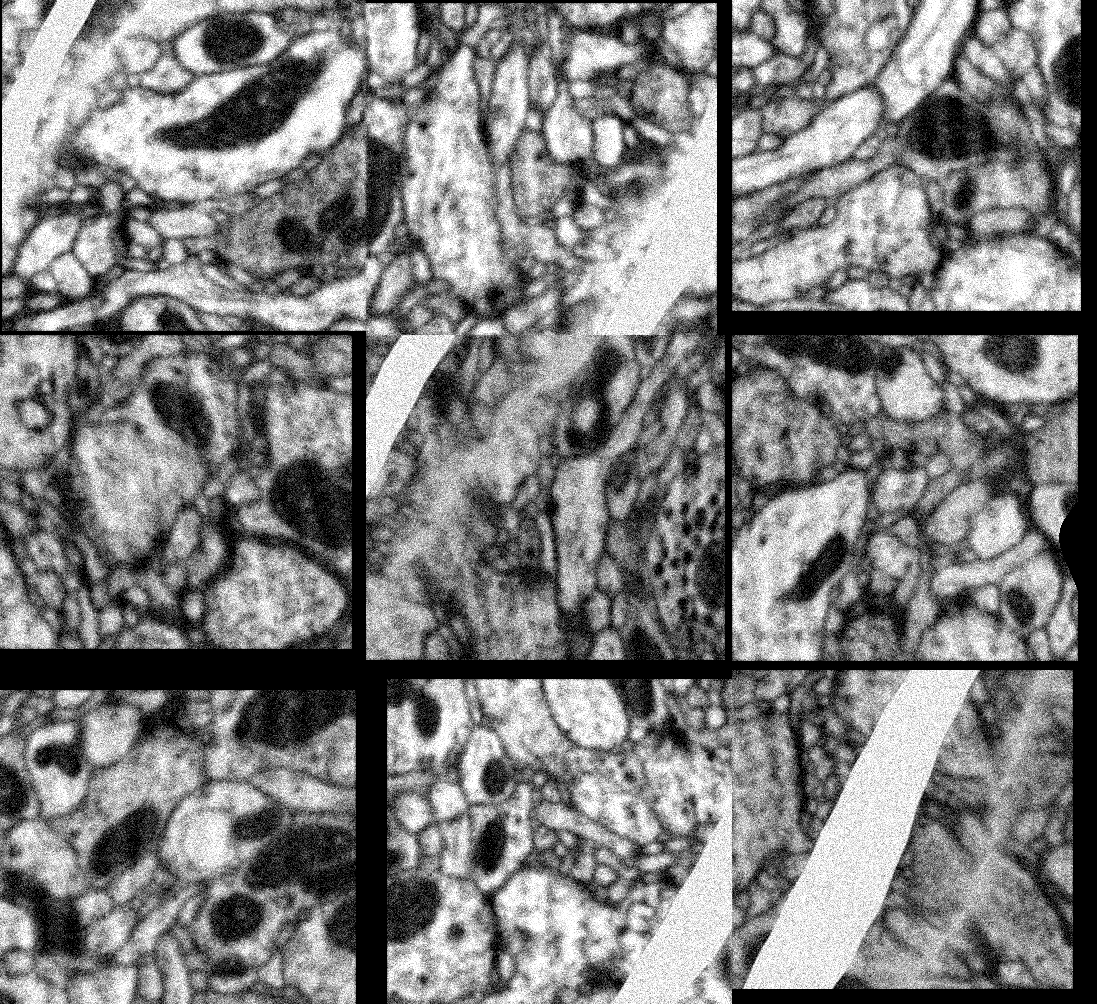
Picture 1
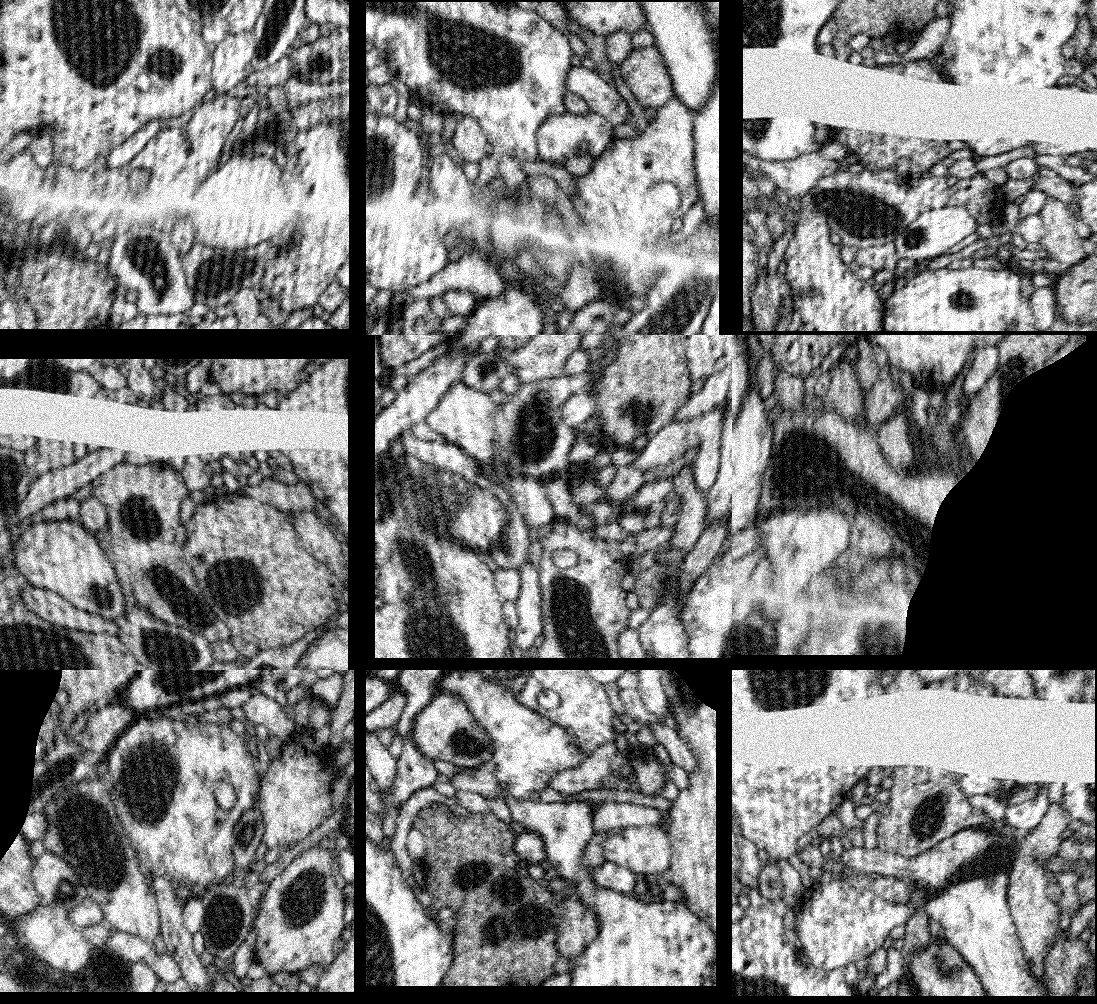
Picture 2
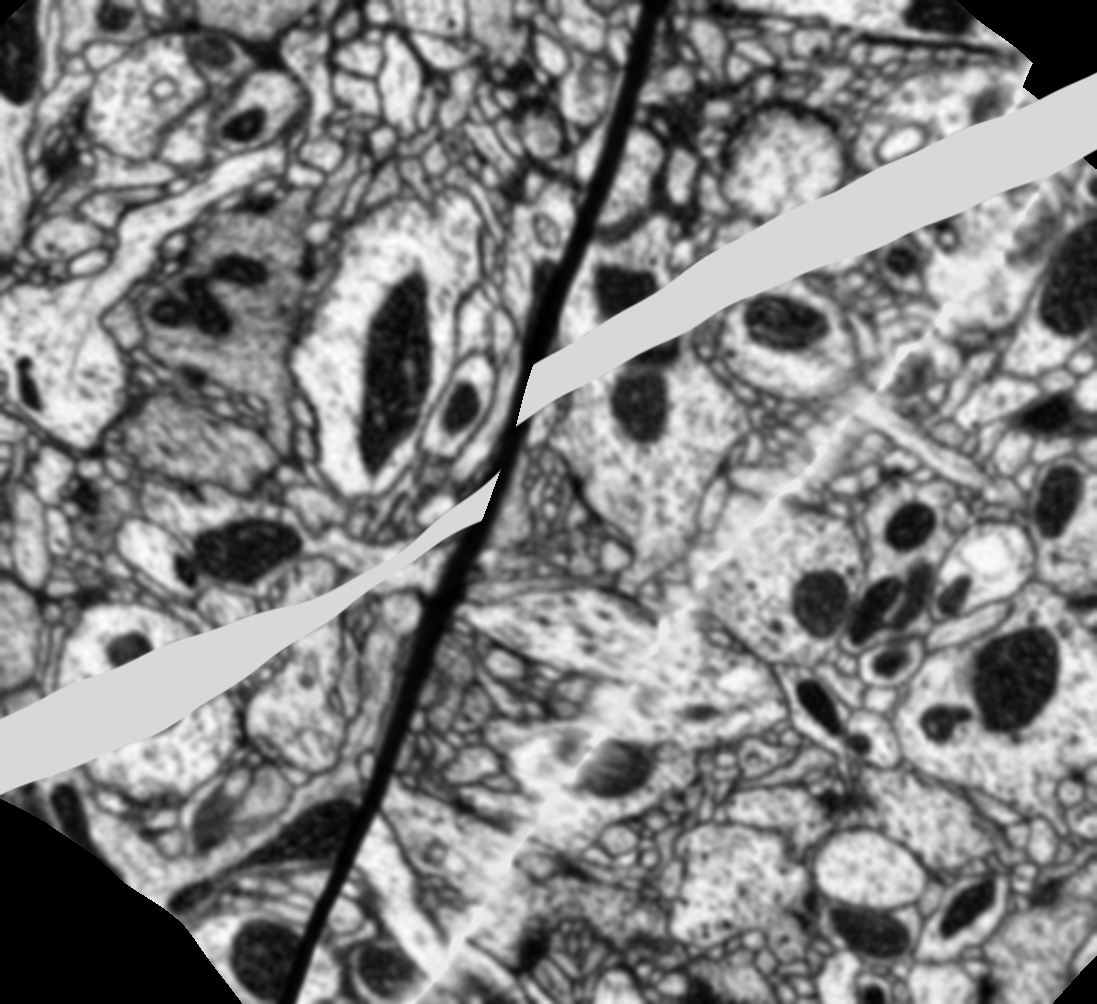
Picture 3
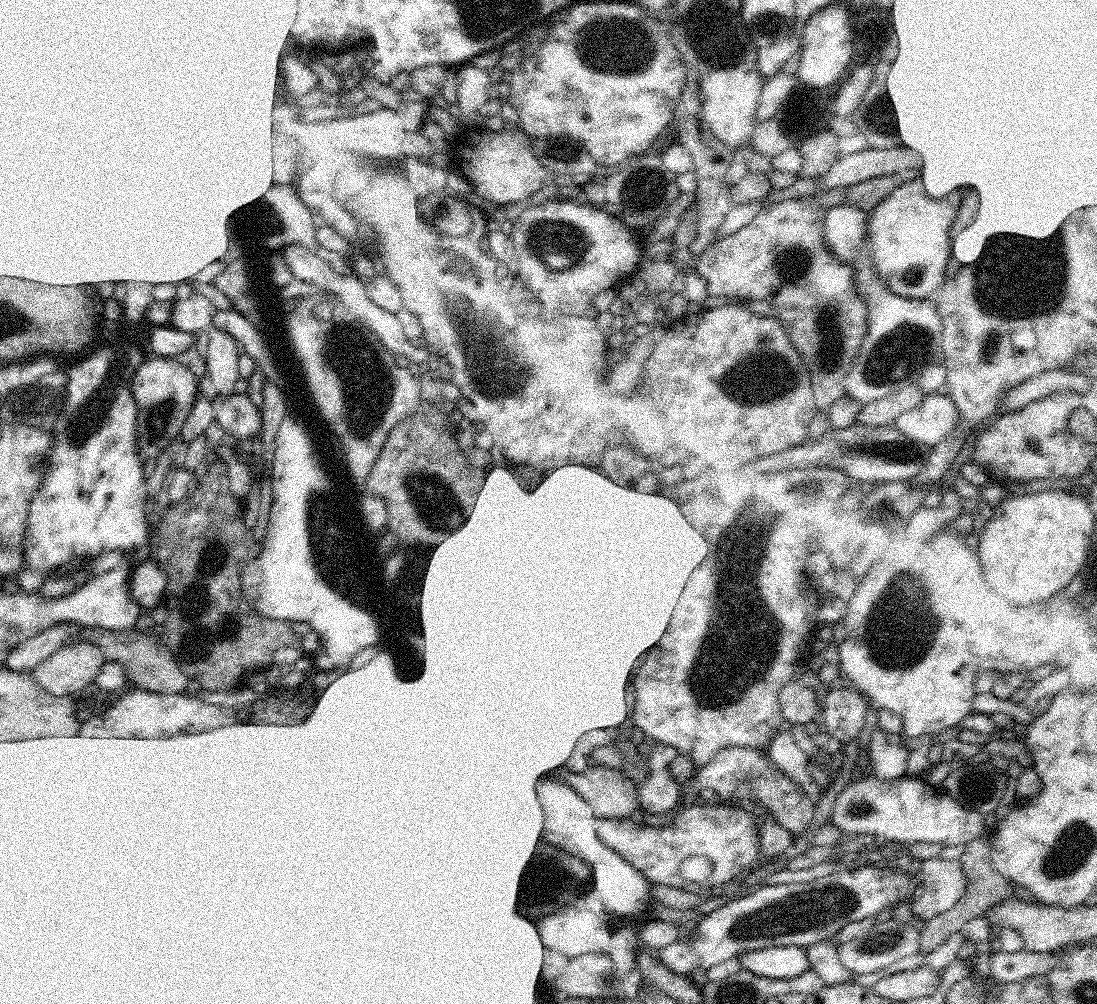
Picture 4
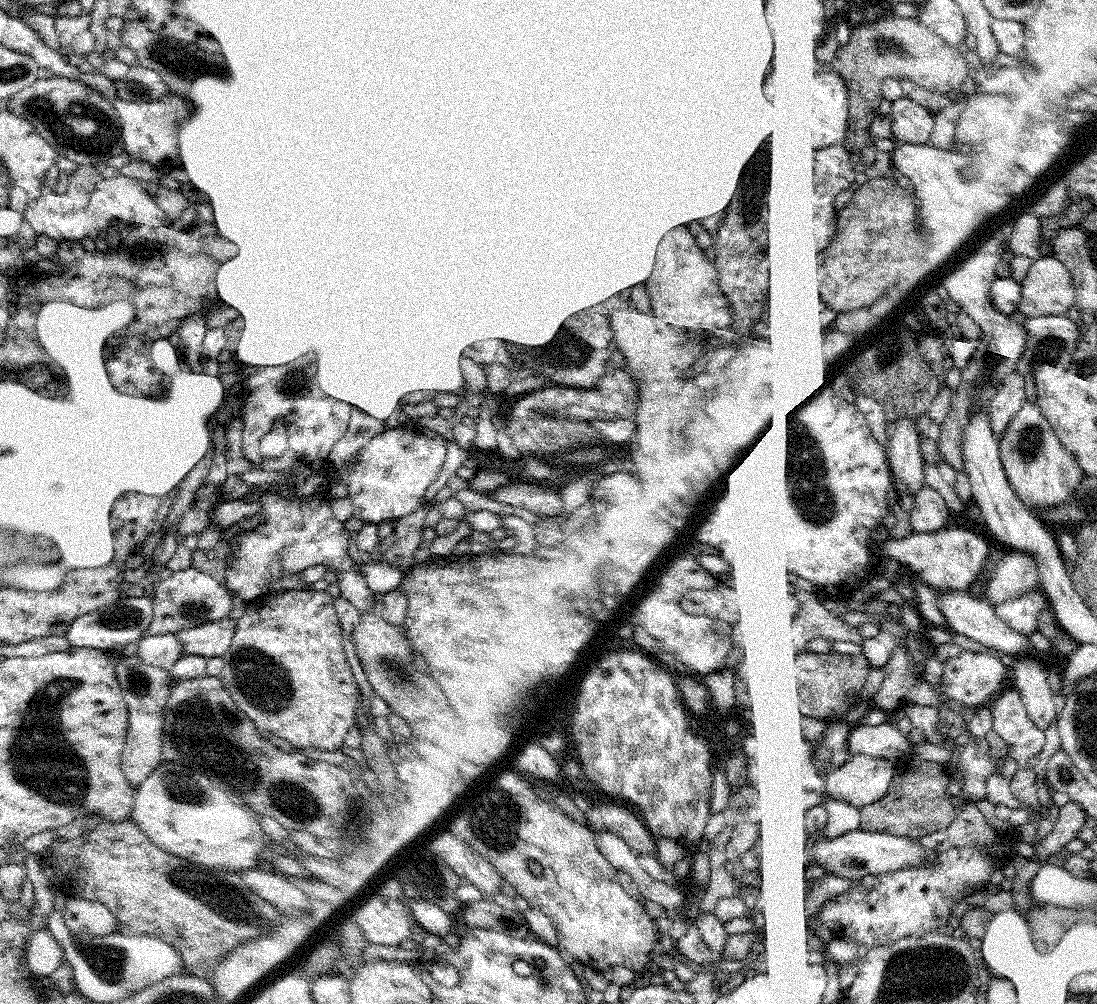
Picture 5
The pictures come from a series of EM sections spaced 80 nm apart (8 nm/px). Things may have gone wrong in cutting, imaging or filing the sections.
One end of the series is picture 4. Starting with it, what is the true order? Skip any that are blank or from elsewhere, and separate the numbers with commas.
4, 2, 3, 1, 5

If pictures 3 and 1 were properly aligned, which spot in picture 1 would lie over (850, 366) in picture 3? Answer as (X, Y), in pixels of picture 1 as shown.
(167, 353)

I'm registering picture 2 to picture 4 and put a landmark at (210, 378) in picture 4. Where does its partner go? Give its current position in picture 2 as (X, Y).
(392, 754)

